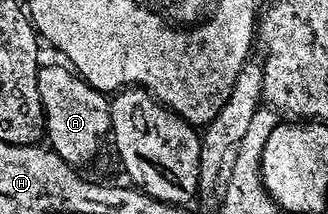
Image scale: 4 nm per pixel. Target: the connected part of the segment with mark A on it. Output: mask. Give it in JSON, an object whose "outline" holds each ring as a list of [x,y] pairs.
{"outline":[[[62,63],[40,65],[38,93],[41,94],[44,129],[48,145],[71,167],[84,167],[97,154],[101,142],[110,133],[110,99],[97,91]]]}

